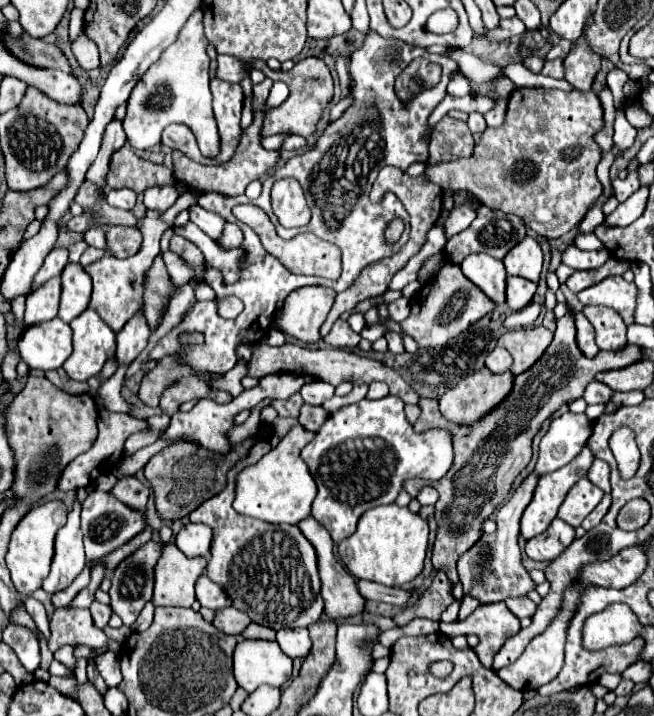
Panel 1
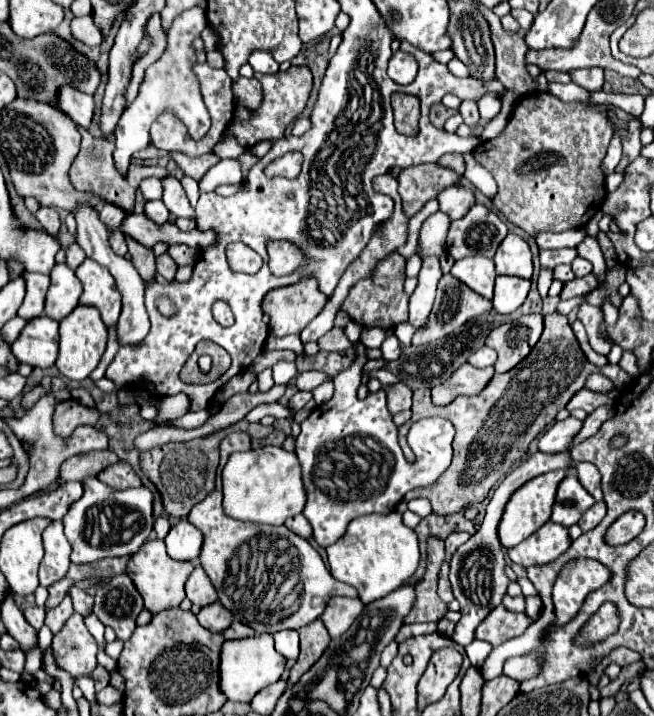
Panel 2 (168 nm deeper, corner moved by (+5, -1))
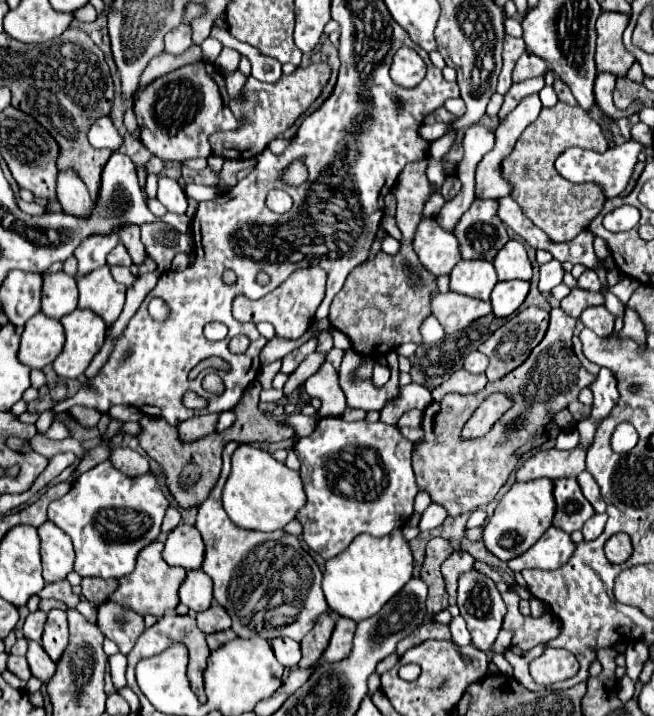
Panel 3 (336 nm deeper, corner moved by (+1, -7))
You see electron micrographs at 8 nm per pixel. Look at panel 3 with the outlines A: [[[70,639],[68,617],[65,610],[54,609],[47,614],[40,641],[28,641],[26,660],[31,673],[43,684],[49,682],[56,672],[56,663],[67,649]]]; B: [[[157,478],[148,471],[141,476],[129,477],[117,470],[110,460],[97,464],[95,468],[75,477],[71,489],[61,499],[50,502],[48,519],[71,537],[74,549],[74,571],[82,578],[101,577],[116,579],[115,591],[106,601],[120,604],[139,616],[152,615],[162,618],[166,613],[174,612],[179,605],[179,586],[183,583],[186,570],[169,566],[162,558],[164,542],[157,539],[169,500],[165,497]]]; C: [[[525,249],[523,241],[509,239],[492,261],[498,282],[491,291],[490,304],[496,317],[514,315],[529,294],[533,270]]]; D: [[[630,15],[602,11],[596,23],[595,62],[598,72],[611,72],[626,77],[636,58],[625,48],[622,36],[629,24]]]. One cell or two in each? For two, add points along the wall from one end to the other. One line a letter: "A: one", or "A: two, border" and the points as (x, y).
A: two, border (40, 641), (42, 649), (56, 662)
B: two, border (156, 539), (151, 541), (137, 554), (134, 568), (117, 580)
C: two, border (498, 281), (515, 278), (528, 281)
D: one

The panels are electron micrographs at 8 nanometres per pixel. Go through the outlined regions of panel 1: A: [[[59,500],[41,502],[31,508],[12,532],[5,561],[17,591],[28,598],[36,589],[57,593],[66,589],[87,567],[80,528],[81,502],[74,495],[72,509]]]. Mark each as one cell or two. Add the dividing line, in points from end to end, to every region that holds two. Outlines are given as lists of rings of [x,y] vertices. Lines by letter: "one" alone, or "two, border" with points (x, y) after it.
A: two, border (69, 509), (64, 524), (55, 533), (53, 556), (48, 573), (41, 584), (42, 586)

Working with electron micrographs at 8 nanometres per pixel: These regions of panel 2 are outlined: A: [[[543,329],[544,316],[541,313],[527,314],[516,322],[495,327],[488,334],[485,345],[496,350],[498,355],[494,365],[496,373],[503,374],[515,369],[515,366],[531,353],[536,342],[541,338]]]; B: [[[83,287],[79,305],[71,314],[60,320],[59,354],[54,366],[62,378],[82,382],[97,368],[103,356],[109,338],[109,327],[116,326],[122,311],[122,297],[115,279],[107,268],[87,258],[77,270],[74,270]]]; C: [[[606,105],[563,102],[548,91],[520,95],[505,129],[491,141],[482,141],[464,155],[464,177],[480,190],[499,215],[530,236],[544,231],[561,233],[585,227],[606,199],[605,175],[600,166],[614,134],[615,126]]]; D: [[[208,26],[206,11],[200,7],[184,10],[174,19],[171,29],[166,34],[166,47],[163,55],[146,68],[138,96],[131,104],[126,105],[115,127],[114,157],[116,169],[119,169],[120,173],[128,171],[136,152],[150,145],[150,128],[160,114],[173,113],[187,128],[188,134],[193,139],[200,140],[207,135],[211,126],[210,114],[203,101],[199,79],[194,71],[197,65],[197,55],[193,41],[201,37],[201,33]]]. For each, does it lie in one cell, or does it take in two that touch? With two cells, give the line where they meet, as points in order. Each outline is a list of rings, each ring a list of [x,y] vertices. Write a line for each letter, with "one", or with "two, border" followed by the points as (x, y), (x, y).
A: one
B: two, border (79, 305), (93, 306), (100, 313), (100, 318), (108, 327)
C: two, border (470, 154), (494, 179), (497, 189), (489, 200)
D: one

